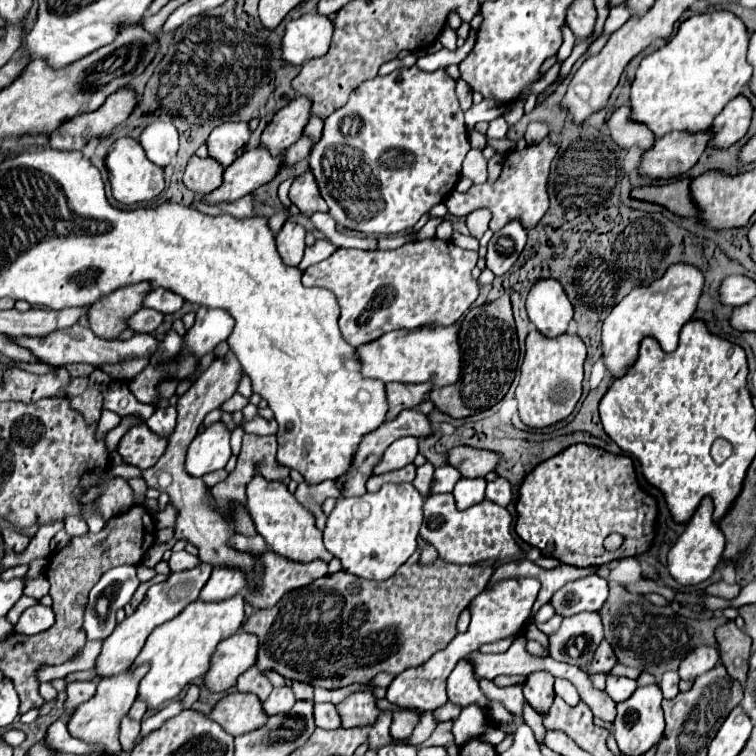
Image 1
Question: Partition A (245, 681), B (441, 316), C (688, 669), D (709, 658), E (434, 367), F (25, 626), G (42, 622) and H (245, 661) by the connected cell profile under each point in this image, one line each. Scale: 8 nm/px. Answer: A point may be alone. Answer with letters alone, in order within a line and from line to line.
A
B
C D
E
F G
H

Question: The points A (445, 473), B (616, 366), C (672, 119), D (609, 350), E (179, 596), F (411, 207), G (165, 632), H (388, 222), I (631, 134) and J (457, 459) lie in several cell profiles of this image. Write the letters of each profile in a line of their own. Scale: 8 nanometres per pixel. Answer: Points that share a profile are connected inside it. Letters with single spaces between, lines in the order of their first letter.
A
B D
C
E
F H
G
I
J

